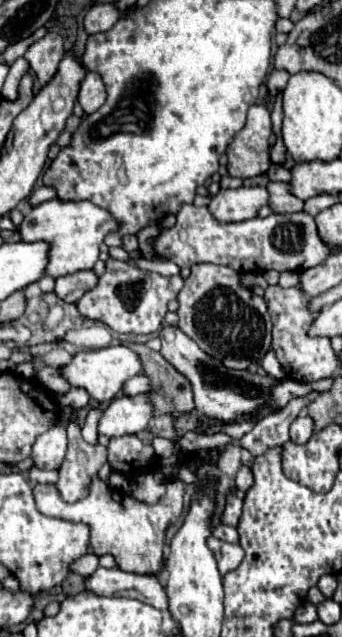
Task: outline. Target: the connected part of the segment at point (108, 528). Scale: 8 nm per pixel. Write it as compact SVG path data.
M98 476L92 478L88 484L88 494L78 502L64 502L60 498L60 492L54 484L36 484L34 486L34 500L38 504L38 510L52 518L68 518L72 522L84 522L90 526L90 550L96 556L110 554L114 556L116 564L124 572L132 574L152 574L158 576L164 568L164 538L166 528L170 526L170 520L176 512L184 514L184 484L180 480L172 480L166 486L166 494L154 502L138 502L130 494L122 494L112 490L104 480Z

